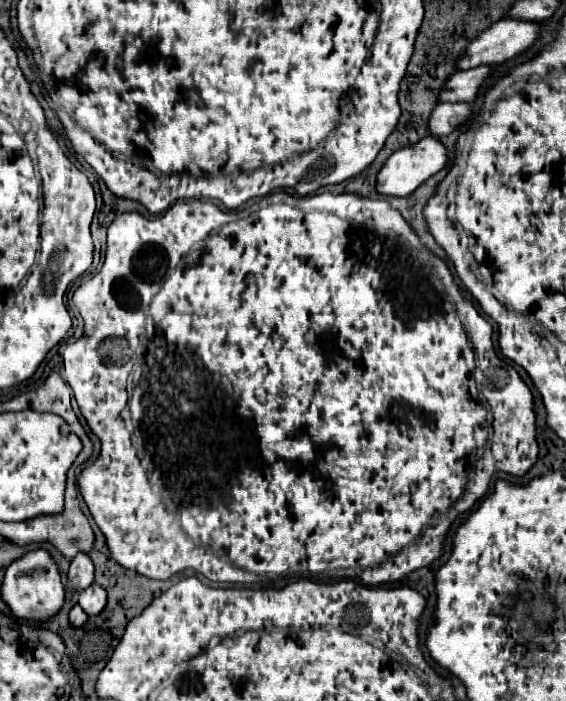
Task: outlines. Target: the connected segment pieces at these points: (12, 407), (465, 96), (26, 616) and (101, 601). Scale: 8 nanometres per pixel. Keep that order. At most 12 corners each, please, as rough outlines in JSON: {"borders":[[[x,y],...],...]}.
{"borders":[[[50,374],[38,390],[4,404],[20,410],[58,414],[82,442],[90,442],[72,410],[70,388]],[[492,66],[456,72],[438,102],[474,102]],[[52,554],[14,560],[2,598],[22,620],[44,622],[64,604]],[[96,582],[80,592],[78,604],[88,616],[106,606],[106,590]]]}

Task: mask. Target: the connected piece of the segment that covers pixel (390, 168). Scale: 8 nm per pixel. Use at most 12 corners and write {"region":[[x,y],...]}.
{"region":[[422,138],[396,150],[376,176],[376,192],[408,196],[442,170],[446,148]]}

